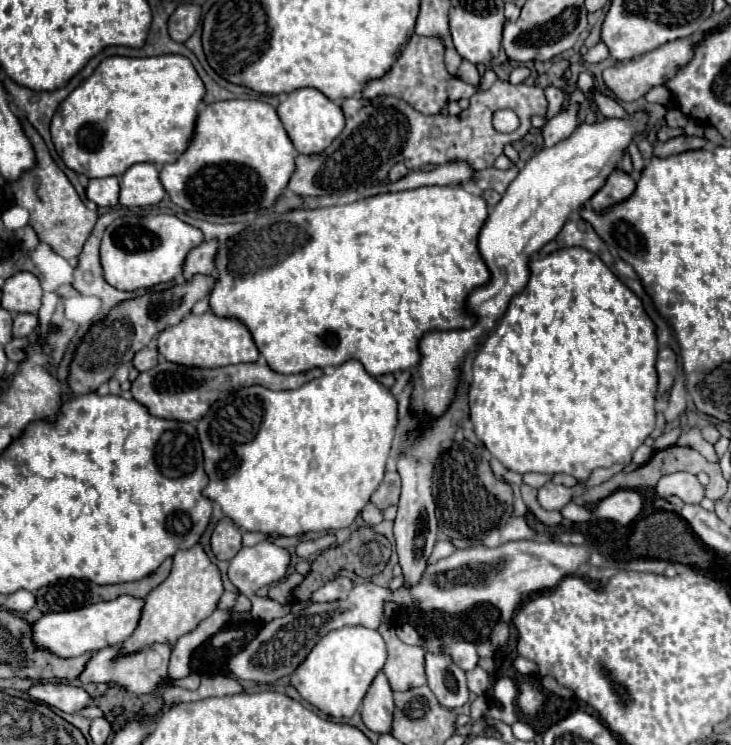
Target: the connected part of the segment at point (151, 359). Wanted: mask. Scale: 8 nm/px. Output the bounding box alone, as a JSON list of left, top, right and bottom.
[132,348,158,372]

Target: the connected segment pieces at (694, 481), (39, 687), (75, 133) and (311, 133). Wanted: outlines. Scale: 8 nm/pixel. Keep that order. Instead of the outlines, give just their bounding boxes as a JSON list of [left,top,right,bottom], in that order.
[[656,474,704,504],[28,682,90,712],[50,54,206,178],[278,88,344,154]]

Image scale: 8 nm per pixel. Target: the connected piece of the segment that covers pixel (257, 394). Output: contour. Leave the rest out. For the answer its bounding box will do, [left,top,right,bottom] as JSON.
[196,360,398,536]

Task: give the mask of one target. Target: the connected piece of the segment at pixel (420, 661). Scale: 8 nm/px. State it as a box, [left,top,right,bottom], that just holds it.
[378,624,426,690]

